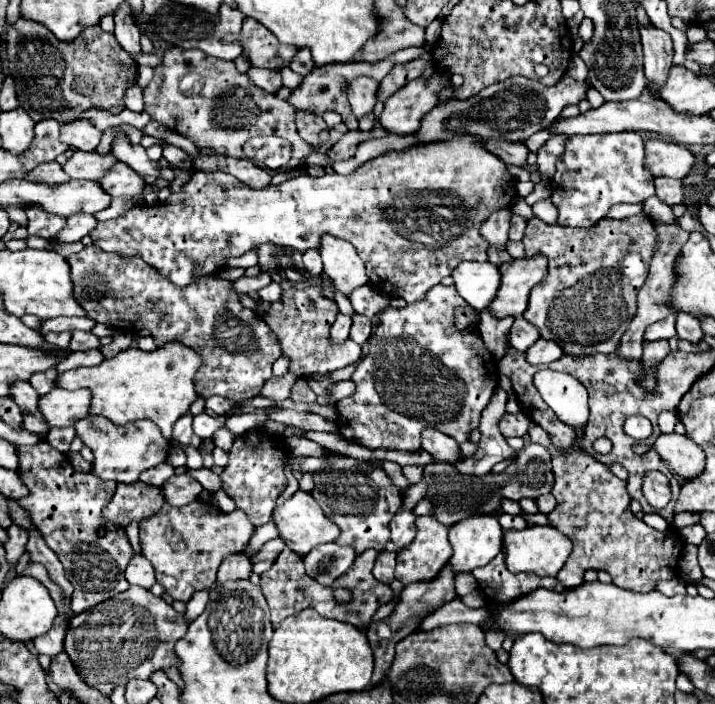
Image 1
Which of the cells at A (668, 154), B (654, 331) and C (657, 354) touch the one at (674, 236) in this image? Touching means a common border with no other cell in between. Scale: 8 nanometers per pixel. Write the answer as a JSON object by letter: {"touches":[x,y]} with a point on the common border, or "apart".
{"A":"apart","B":{"touches":[654,323]},"C":{"touches":[641,349]}}

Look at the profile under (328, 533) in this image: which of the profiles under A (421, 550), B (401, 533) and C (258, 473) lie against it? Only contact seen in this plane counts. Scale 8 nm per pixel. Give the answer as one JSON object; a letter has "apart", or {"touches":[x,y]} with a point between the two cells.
{"A":"apart","B":"apart","C":{"touches":[272,512]}}

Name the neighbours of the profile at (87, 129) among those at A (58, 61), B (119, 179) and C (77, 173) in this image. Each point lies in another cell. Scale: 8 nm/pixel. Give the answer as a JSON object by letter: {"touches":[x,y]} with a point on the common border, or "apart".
{"A":{"touches":[69,121]},"B":"apart","C":{"touches":[84,151]}}

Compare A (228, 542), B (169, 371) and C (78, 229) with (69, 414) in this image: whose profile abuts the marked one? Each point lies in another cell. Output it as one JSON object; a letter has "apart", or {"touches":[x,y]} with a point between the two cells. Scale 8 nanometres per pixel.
{"A":"apart","B":{"touches":[77,389]},"C":"apart"}

